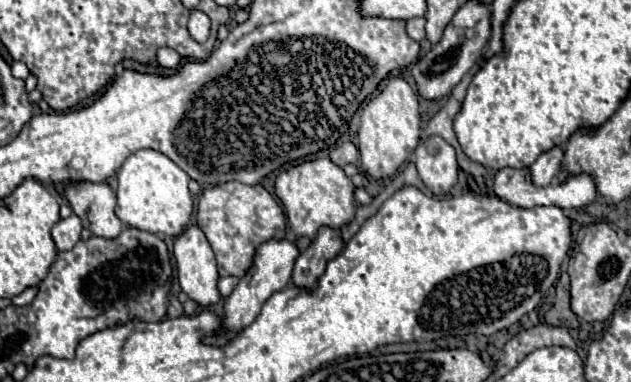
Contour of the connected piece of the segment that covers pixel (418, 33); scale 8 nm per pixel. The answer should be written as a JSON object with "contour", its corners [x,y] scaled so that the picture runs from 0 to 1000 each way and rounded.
{"contour":[[[672,42],[656,47],[656,52],[647,52],[647,89],[650,89],[650,99],[656,99],[662,110],[672,105],[672,63],[675,63]]]}

